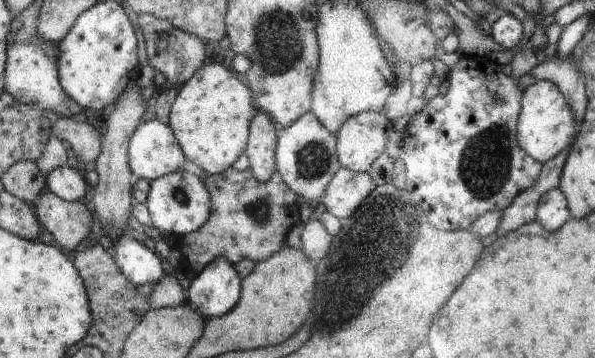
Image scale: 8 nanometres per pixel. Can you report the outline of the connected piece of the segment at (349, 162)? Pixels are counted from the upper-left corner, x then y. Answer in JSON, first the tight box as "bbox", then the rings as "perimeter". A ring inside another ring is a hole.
{"bbox":[338,111,387,173],"perimeter":[[[369,111],[351,117],[351,122],[338,130],[338,155],[341,167],[367,173],[385,153],[387,116],[384,112]]]}

